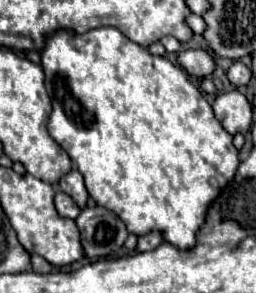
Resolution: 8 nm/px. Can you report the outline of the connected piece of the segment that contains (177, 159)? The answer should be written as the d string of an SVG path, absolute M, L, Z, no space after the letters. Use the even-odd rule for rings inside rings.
M100 26L100 28L88 30L84 34L84 40L76 40L76 32L72 32L70 28L56 30L46 38L44 48L40 52L40 58L42 58L42 68L46 74L46 90L48 90L50 100L52 100L52 114L48 120L48 132L68 152L68 156L76 164L78 172L84 176L86 190L96 200L96 204L118 214L122 218L122 222L126 224L126 228L130 228L130 232L136 236L158 230L158 232L162 232L162 236L166 236L166 242L178 244L178 248L192 248L198 224L202 224L202 216L206 214L206 208L210 206L214 196L218 196L218 192L232 180L240 162L238 162L238 150L232 144L232 136L216 120L212 106L205 100L204 95L200 94L200 90L188 80L186 72L178 64L172 64L166 58L152 56L148 52L148 48L128 40L114 26ZM154 88L162 88L162 156L158 156L158 144L154 144L154 140L158 140L158 136L154 136L154 108L150 108L150 100L154 100L154 96L158 96L158 92L154 92Z

